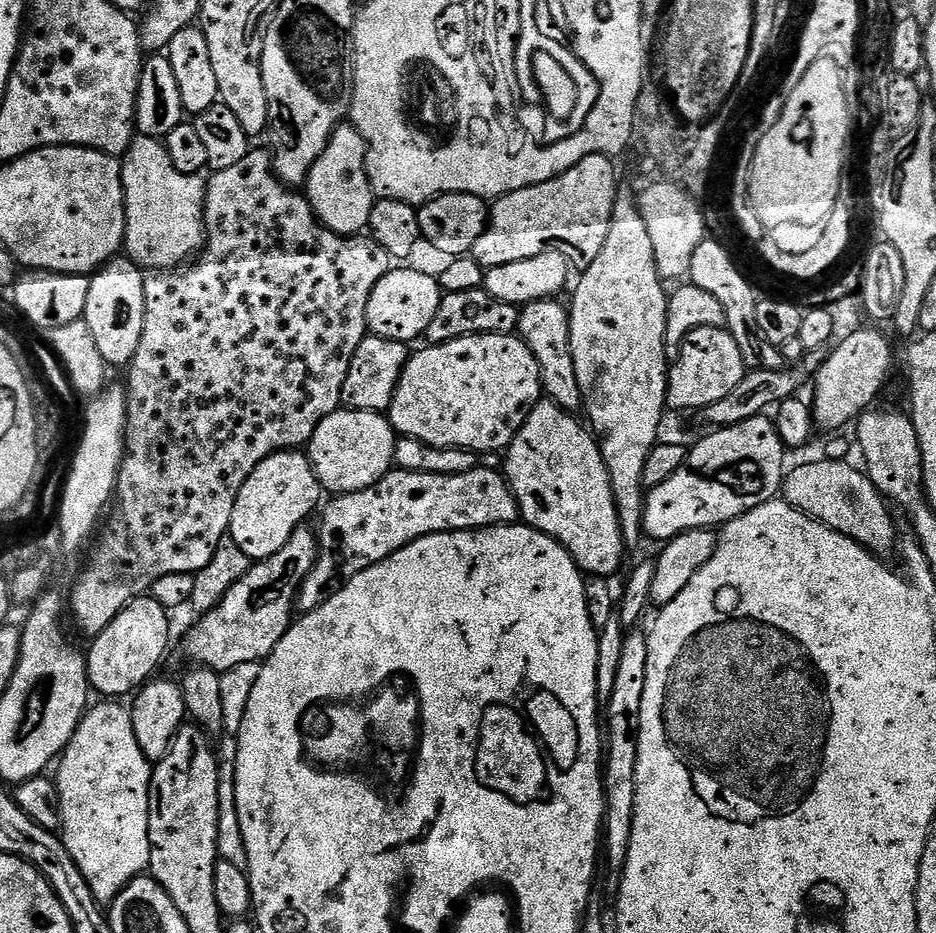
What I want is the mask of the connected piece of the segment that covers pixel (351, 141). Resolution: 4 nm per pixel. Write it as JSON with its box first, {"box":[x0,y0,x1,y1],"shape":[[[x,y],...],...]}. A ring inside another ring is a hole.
{"box":[306,123,374,237],"shape":[[[342,123],[332,131],[326,150],[322,150],[318,162],[308,171],[307,188],[306,199],[325,228],[339,236],[351,237],[367,229],[374,203],[372,184],[368,180],[368,147],[352,123]]]}

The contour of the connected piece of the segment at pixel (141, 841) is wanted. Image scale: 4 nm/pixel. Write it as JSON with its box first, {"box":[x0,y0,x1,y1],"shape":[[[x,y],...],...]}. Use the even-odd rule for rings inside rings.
{"box":[54,702,153,906],"shape":[[[100,702],[104,704],[93,703],[88,711],[84,713],[84,719],[80,721],[78,730],[74,738],[65,746],[62,755],[59,757],[58,765],[60,769],[54,775],[56,786],[56,799],[60,810],[59,835],[62,837],[66,850],[70,850],[70,858],[82,870],[82,878],[86,878],[86,886],[90,886],[90,894],[102,906],[111,905],[117,894],[131,882],[135,876],[143,876],[149,871],[148,863],[150,862],[150,838],[148,837],[148,787],[152,781],[153,765],[142,754],[142,748],[138,746],[138,738],[134,738],[134,722],[132,721],[131,711],[124,708],[120,702]]]}

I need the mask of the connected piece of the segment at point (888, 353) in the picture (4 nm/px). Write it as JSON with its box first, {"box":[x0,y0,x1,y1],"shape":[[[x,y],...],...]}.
{"box":[814,328,892,430],"shape":[[[864,328],[861,332],[850,333],[838,344],[831,349],[833,352],[829,351],[825,355],[823,366],[814,374],[814,420],[819,427],[821,424],[824,428],[836,428],[832,430],[844,430],[861,412],[871,409],[892,372],[892,348],[882,333]]]}

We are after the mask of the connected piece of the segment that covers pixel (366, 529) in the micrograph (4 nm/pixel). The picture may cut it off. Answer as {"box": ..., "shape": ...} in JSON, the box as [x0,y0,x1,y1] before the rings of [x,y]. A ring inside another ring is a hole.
{"box":[295,466,520,613],"shape":[[[477,466],[471,472],[466,474],[458,474],[457,476],[435,476],[434,474],[422,474],[421,472],[402,472],[393,470],[388,472],[379,480],[374,486],[370,486],[366,490],[358,490],[357,492],[346,492],[343,494],[336,494],[331,497],[332,501],[328,505],[323,505],[320,516],[320,528],[318,527],[318,551],[316,554],[316,564],[310,570],[310,574],[303,582],[300,583],[300,591],[296,597],[295,607],[301,613],[313,612],[318,610],[318,606],[322,606],[325,602],[333,596],[337,590],[342,587],[344,583],[350,578],[354,578],[354,574],[358,574],[362,570],[366,570],[370,566],[374,566],[378,562],[382,562],[390,554],[394,554],[398,550],[402,550],[410,542],[414,542],[423,536],[429,536],[435,532],[465,532],[471,528],[495,528],[497,524],[515,524],[520,516],[520,508],[516,504],[516,495],[512,493],[509,488],[507,479],[499,471],[496,472],[492,468],[483,468]]]}

